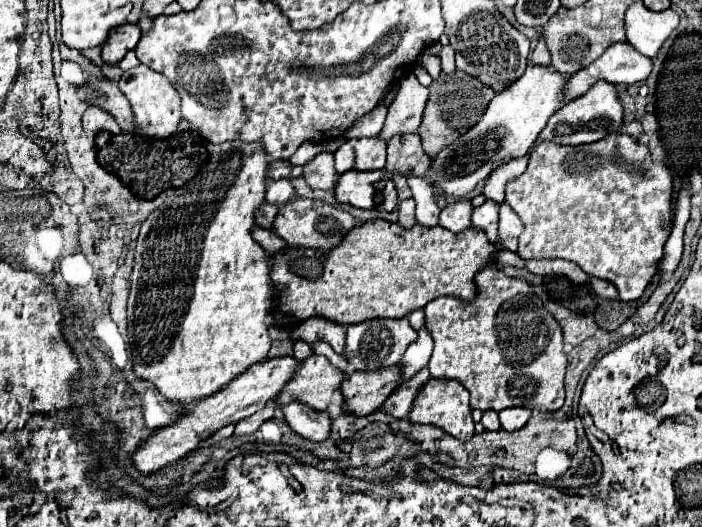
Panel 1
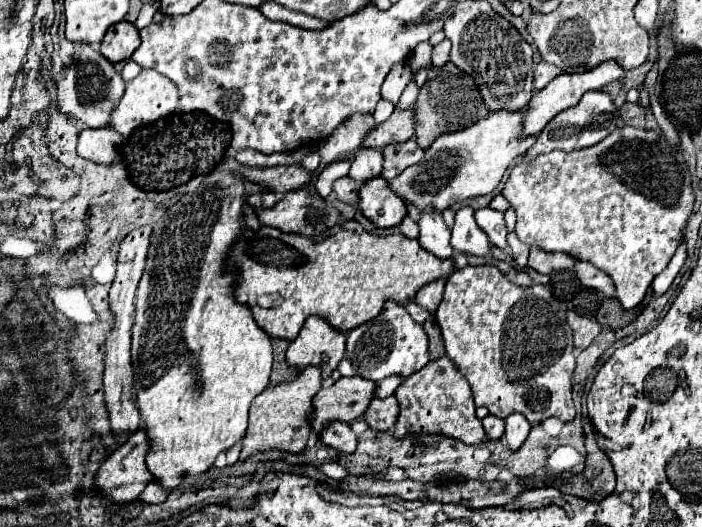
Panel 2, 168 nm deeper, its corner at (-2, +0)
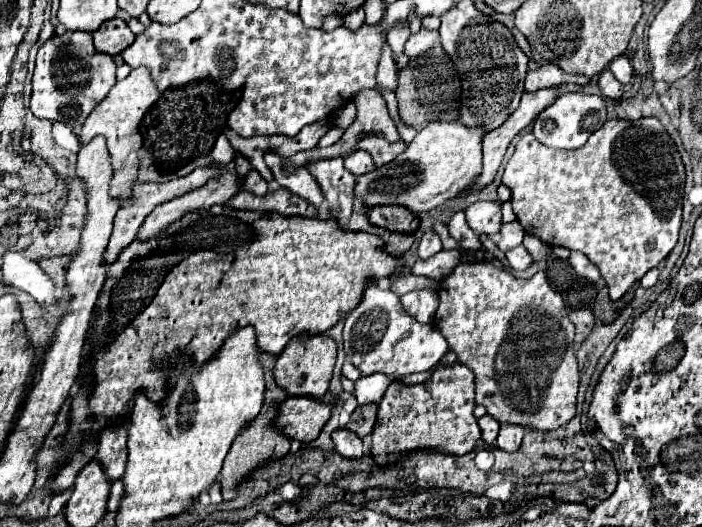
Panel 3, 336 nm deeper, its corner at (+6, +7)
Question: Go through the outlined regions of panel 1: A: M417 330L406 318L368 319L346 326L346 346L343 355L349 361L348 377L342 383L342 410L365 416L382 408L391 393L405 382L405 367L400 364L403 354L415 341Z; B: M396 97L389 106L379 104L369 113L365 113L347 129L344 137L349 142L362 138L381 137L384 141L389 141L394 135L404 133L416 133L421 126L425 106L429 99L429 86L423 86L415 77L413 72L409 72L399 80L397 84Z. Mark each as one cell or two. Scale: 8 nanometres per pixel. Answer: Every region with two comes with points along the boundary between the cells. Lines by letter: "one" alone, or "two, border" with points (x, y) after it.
A: two, border (399, 364), (392, 364), (389, 367), (373, 371), (349, 371)
B: two, border (388, 106), (384, 123), (378, 133), (379, 135)

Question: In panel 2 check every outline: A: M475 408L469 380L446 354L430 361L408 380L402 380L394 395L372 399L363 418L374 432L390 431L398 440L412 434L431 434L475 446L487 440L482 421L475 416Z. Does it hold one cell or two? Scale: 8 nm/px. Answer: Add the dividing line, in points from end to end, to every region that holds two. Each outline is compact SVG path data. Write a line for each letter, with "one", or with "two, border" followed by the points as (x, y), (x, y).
A: two, border (394, 395), (397, 401), (397, 415), (392, 431)

